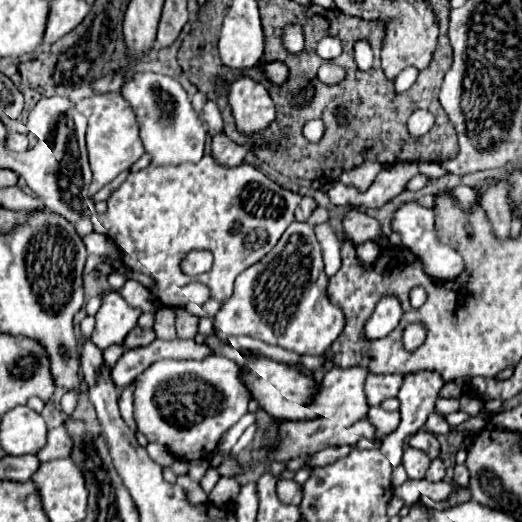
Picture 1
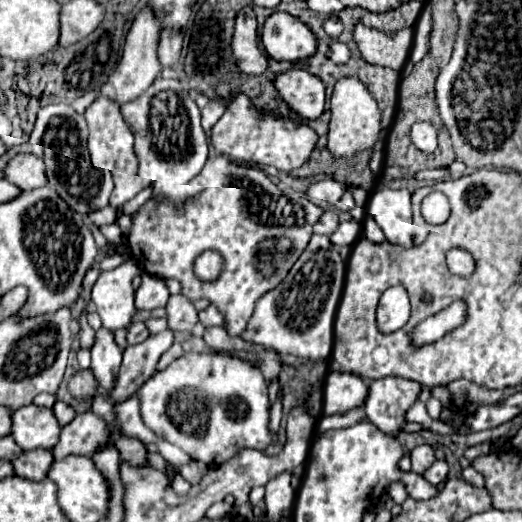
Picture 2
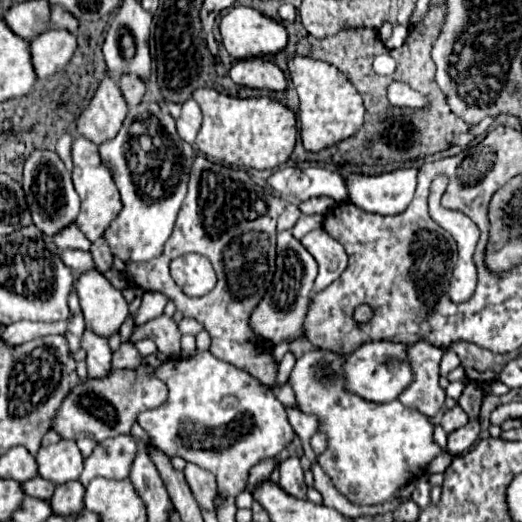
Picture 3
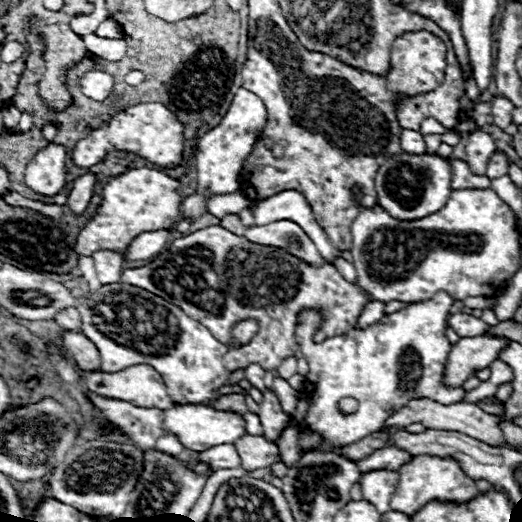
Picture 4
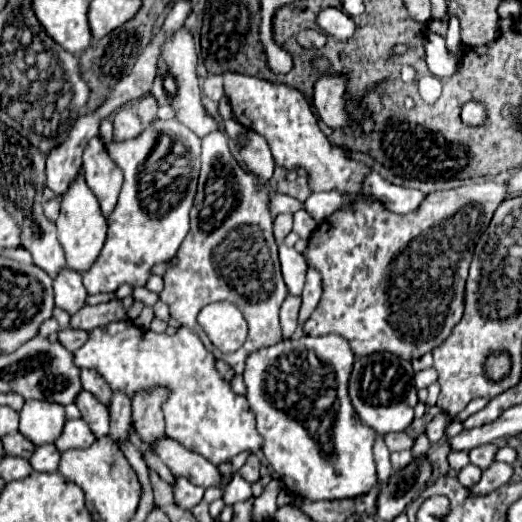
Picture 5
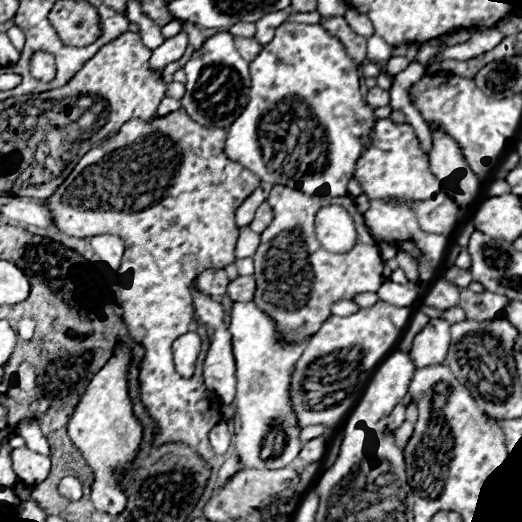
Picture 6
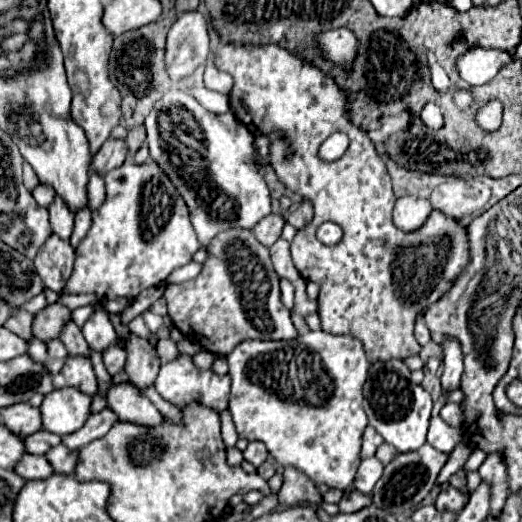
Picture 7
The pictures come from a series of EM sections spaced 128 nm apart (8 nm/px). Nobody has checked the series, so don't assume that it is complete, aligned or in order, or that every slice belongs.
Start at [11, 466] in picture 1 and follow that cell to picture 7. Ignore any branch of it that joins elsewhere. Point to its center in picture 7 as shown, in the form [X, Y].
[64, 461]

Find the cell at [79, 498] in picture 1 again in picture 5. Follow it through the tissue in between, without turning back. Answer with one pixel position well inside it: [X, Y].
[113, 492]

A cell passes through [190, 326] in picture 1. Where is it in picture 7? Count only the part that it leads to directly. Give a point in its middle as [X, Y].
[46, 326]

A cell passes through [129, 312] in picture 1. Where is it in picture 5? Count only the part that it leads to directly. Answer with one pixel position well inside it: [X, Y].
[82, 230]

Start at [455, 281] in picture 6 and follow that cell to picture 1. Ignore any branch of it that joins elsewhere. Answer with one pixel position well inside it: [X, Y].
[138, 337]

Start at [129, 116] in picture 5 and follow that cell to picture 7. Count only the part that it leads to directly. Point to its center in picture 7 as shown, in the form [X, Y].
[114, 153]

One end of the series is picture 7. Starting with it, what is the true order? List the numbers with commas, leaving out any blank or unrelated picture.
7, 6, 5, 4, 3, 2, 1

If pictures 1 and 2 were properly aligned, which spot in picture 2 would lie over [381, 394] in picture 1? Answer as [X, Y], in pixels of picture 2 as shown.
[386, 399]

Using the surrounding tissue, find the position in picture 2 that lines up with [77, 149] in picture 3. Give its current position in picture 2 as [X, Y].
[97, 117]

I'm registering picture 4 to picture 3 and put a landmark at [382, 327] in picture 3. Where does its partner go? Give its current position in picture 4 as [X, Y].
[372, 179]

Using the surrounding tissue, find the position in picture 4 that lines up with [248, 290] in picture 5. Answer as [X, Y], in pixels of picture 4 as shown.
[286, 281]

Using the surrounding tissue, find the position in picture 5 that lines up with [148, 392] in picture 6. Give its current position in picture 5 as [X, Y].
[302, 91]

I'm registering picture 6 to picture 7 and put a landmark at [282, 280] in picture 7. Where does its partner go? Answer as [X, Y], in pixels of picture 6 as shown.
[261, 239]

